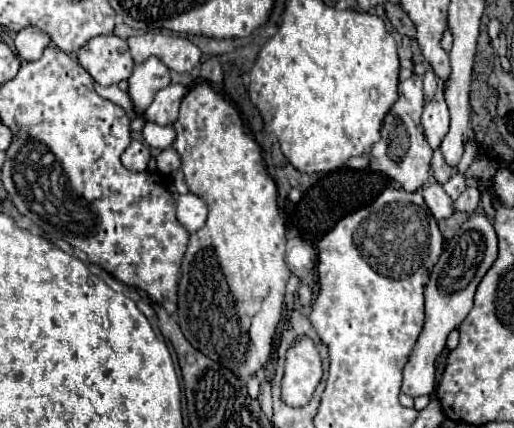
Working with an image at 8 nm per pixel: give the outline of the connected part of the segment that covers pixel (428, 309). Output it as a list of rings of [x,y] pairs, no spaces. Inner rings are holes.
[[[475,214],[465,224],[461,224],[455,238],[445,244],[445,252],[431,270],[431,280],[425,288],[425,328],[403,370],[401,392],[409,394],[411,398],[433,392],[435,358],[445,348],[449,332],[453,328],[459,328],[469,310],[473,308],[475,290],[495,260],[497,260],[497,234],[493,222],[485,214]]]

